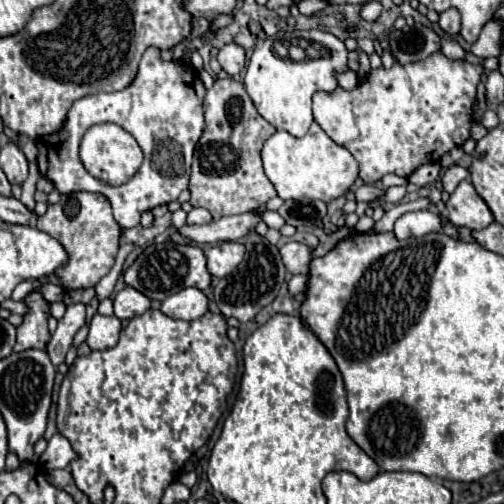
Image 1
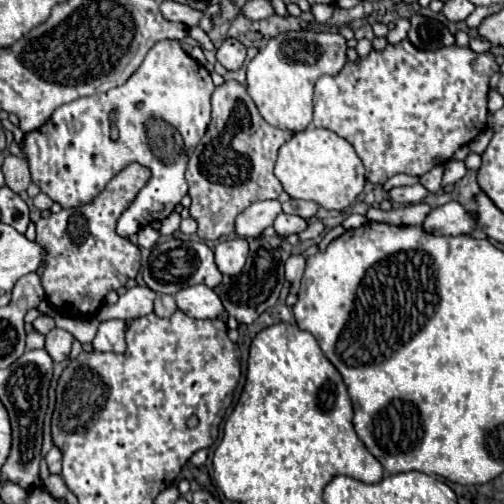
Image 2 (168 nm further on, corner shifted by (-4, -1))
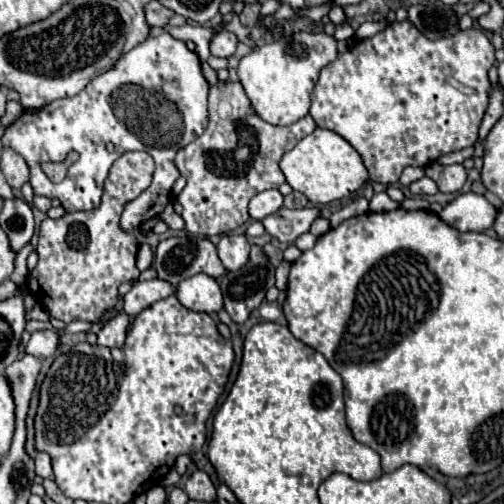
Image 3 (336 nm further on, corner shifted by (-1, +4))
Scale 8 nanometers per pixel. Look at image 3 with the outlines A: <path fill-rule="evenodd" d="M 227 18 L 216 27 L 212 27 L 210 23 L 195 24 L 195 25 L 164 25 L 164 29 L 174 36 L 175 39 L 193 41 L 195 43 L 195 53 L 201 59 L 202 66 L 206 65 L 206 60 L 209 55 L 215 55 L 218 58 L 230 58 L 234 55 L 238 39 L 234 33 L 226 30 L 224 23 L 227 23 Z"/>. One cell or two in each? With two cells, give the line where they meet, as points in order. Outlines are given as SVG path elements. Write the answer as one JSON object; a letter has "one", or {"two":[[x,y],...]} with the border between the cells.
{"A":{"two":[[223,27],[209,40],[208,47],[211,54]]}}

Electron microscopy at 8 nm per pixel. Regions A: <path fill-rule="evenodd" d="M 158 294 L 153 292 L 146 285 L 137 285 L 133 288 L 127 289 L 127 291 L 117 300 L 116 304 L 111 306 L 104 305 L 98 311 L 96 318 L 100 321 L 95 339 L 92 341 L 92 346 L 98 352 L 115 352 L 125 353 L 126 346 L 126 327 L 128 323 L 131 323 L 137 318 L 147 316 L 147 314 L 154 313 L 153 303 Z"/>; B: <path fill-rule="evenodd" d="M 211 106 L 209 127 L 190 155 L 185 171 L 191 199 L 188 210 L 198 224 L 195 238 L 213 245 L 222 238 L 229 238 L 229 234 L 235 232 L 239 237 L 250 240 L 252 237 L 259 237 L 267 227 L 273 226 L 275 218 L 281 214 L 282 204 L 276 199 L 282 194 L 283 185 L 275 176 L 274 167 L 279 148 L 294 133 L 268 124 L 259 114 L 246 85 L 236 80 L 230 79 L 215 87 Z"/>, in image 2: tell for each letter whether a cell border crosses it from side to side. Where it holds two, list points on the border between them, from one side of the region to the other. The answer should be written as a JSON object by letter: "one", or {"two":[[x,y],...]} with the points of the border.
{"A":{"two":[[100,321],[118,318],[127,323]]},"B":{"two":[[275,199],[253,201],[235,218],[233,222],[234,231]]}}

